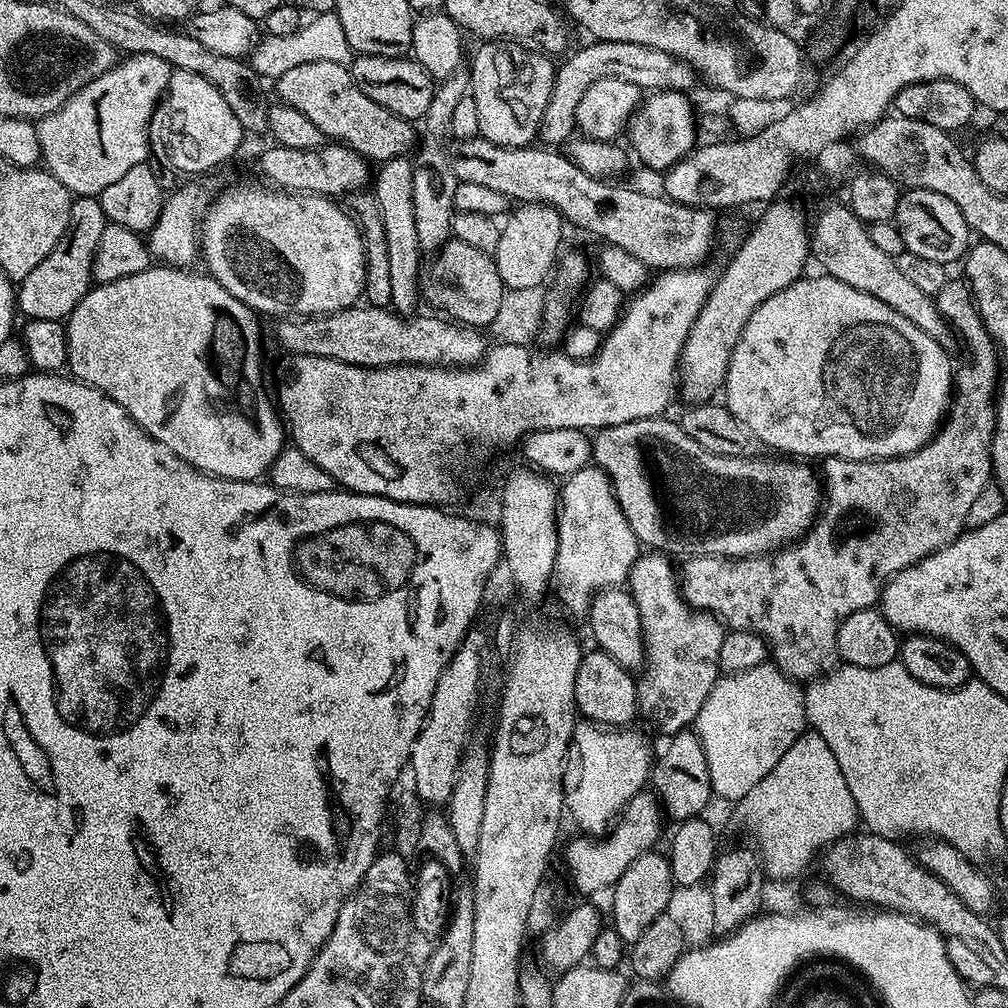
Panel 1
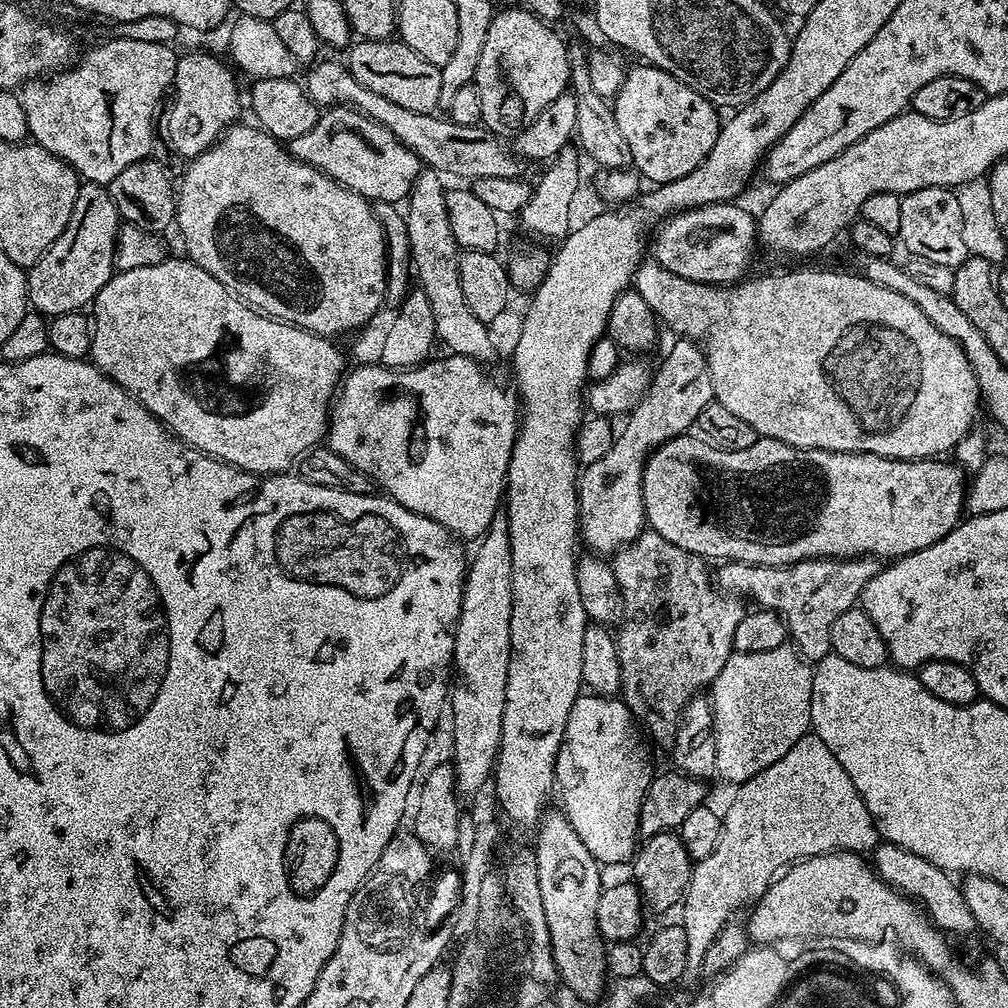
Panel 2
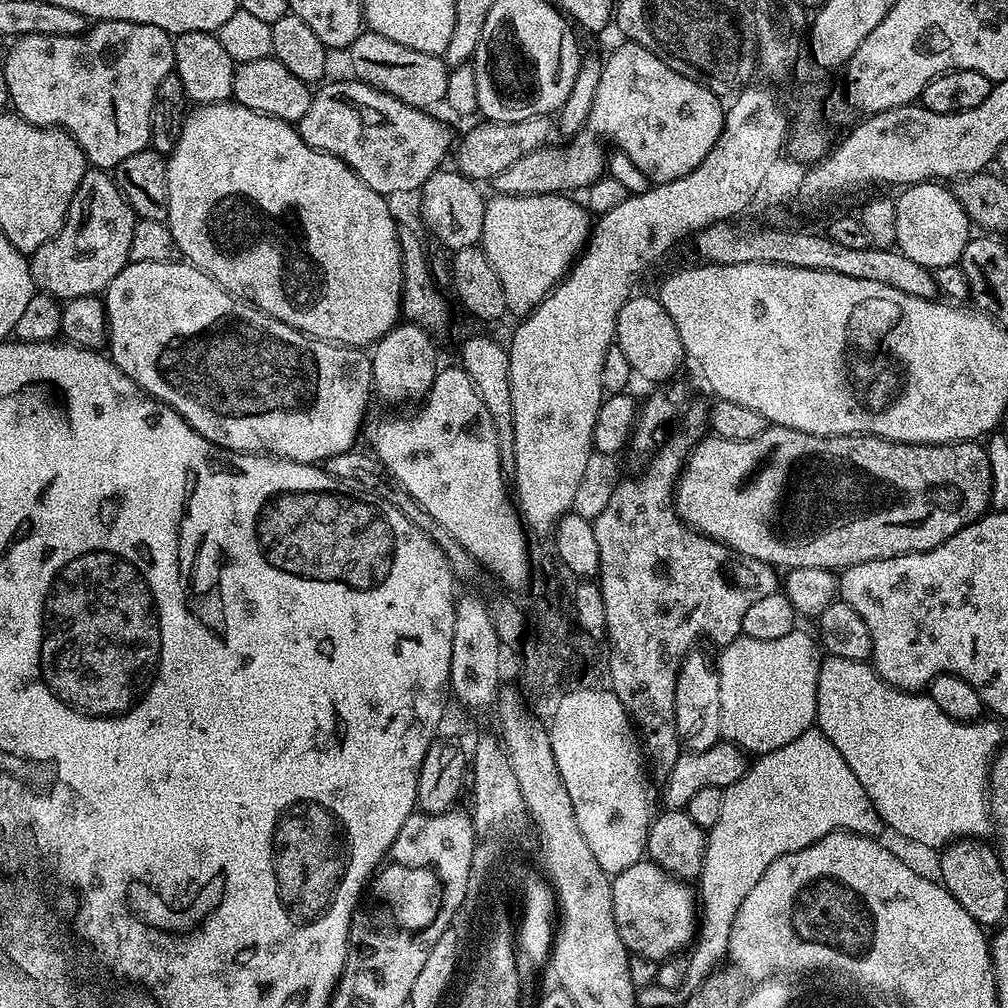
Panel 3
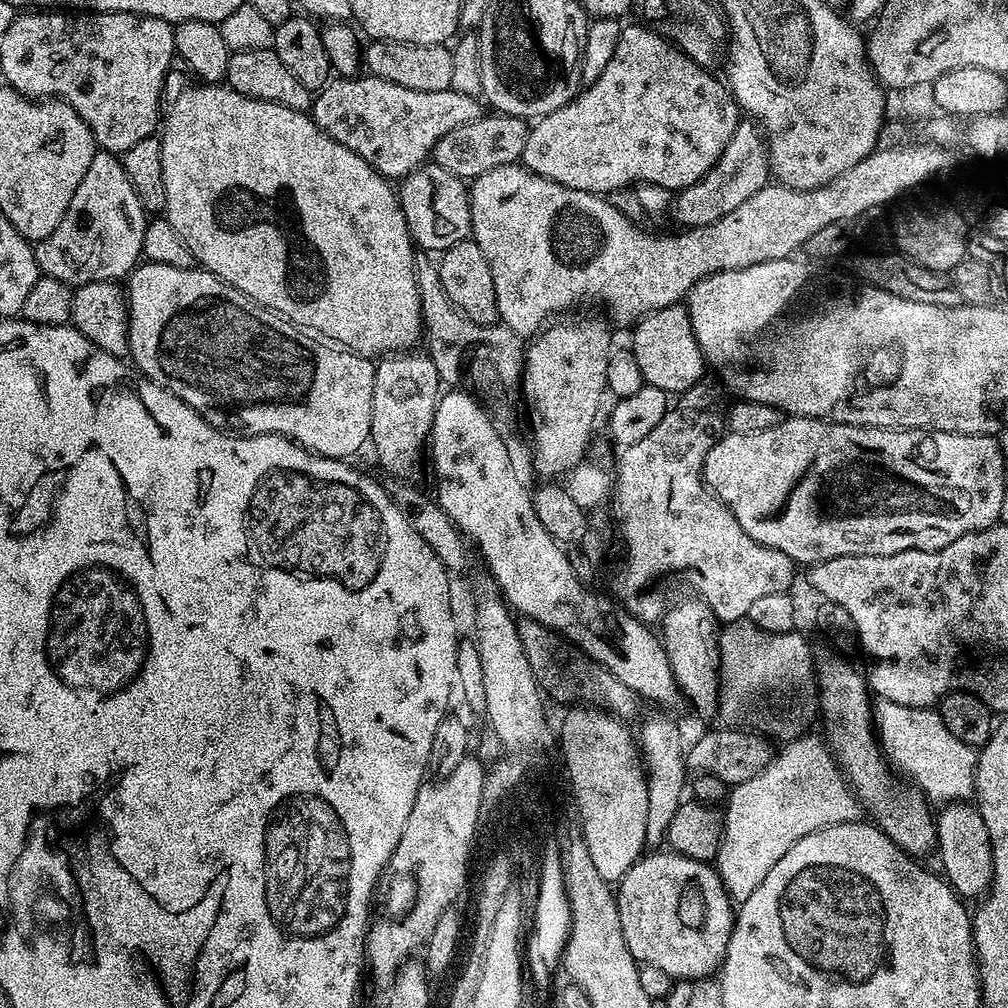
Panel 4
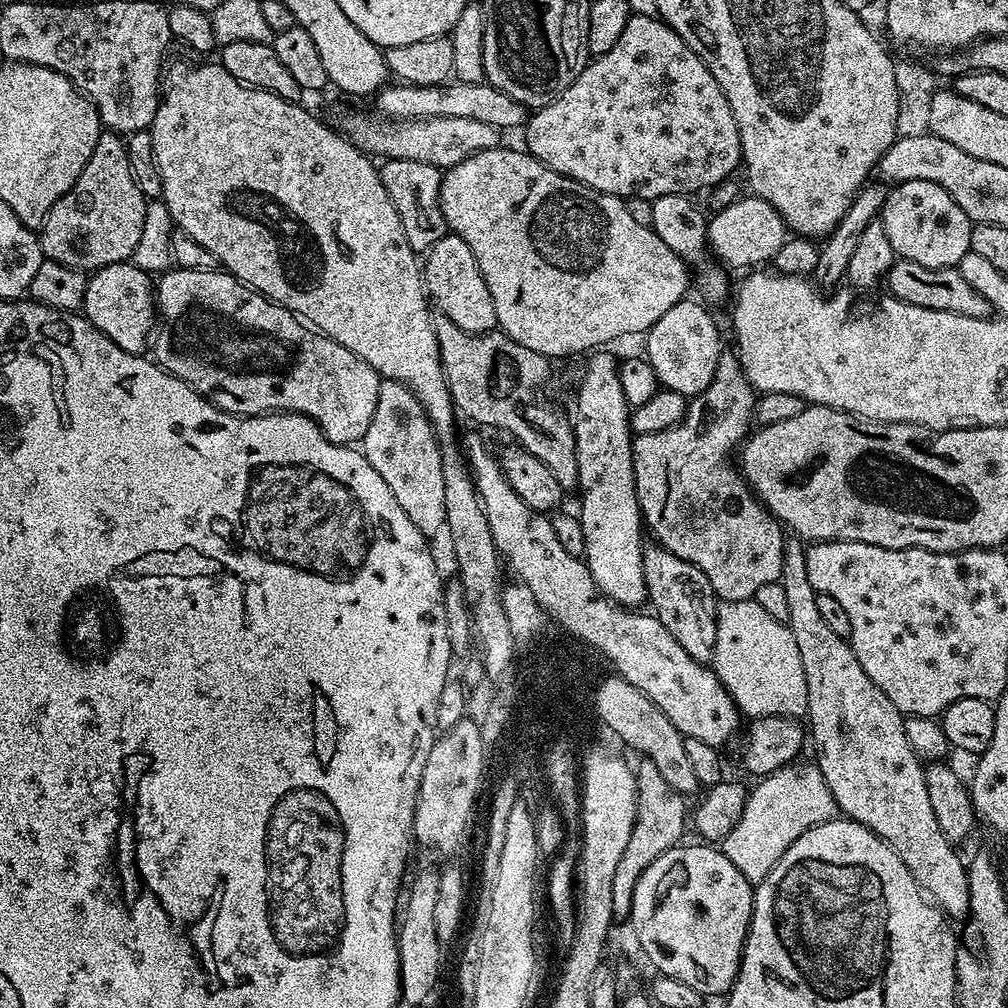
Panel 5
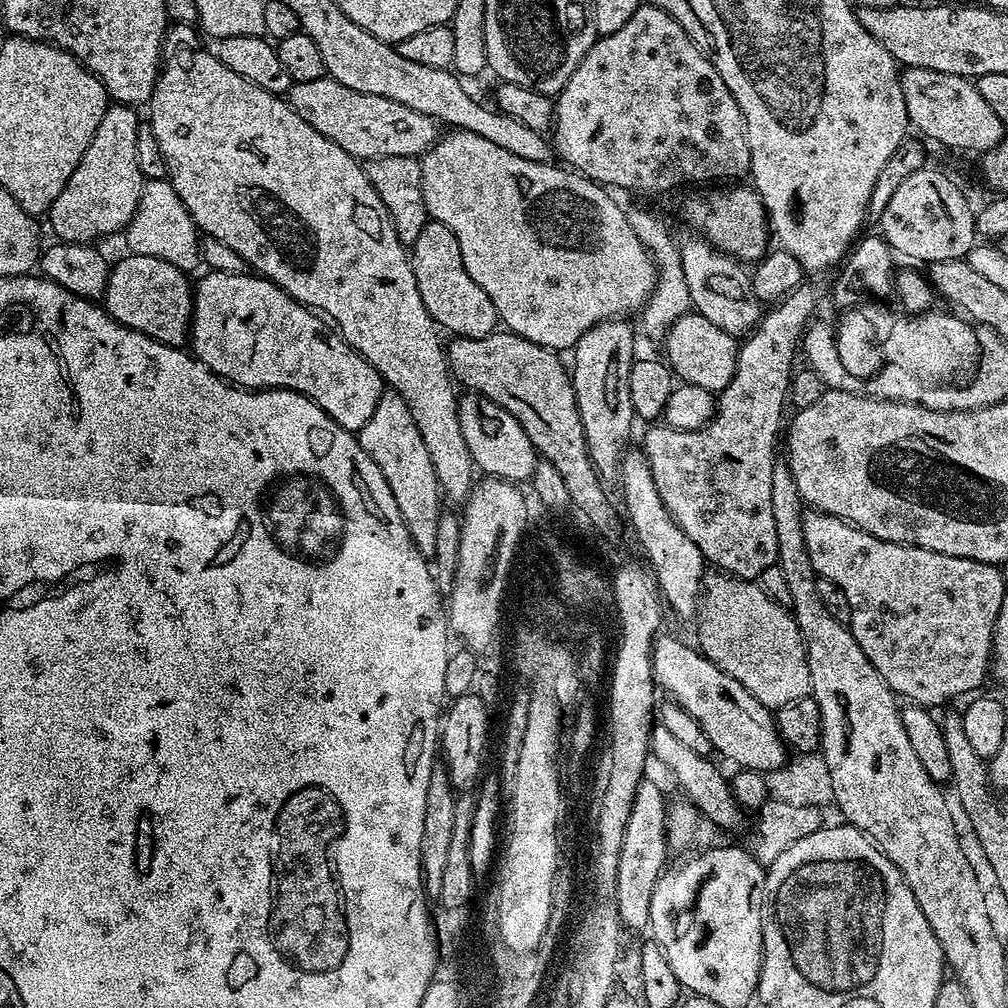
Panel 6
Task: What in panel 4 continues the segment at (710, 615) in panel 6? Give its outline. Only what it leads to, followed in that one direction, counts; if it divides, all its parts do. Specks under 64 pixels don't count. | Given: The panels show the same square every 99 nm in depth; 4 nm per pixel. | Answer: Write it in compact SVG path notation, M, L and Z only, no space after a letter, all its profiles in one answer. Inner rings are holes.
M737 622L729 624L720 632L720 706L719 715L725 716L727 723L739 726L745 730L755 730L761 734L773 734L772 732L785 732L785 737L795 738L805 735L809 731L808 723L818 716L818 693L816 691L816 665L814 663L814 650L799 636L799 631L793 630L786 633L768 633L757 625L749 622Z

